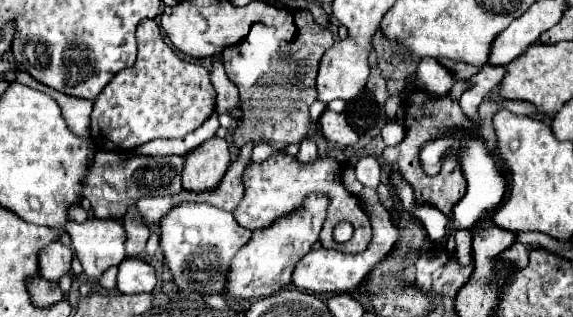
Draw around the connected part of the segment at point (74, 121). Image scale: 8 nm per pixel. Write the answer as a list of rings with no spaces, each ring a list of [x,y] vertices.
[[[19,72],[17,74],[17,82],[29,86],[29,88],[35,88],[39,92],[45,92],[49,94],[61,108],[63,112],[63,120],[67,122],[69,130],[79,136],[79,138],[89,138],[89,128],[91,128],[91,110],[93,110],[93,102],[87,102],[87,100],[81,100],[81,98],[73,98],[73,96],[67,96],[63,92],[55,92],[53,88],[37,82],[33,76],[29,76],[27,72]]]

